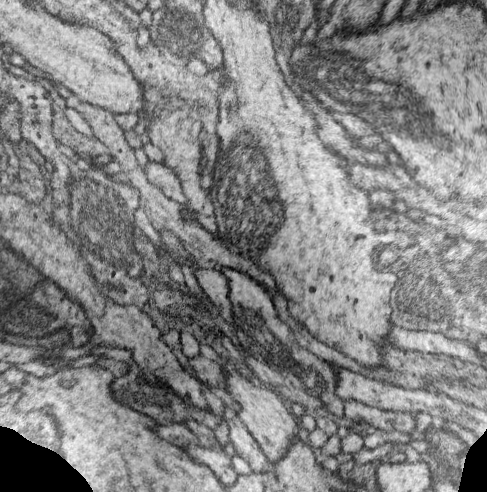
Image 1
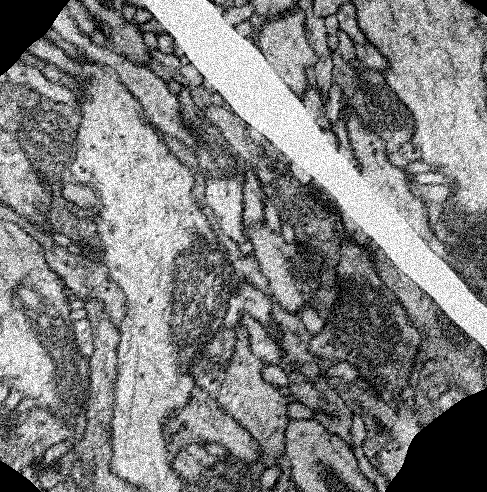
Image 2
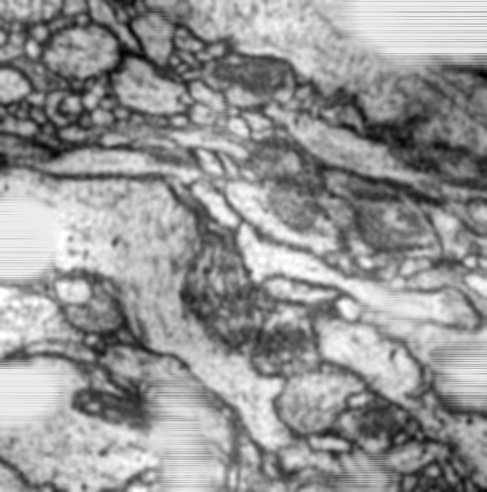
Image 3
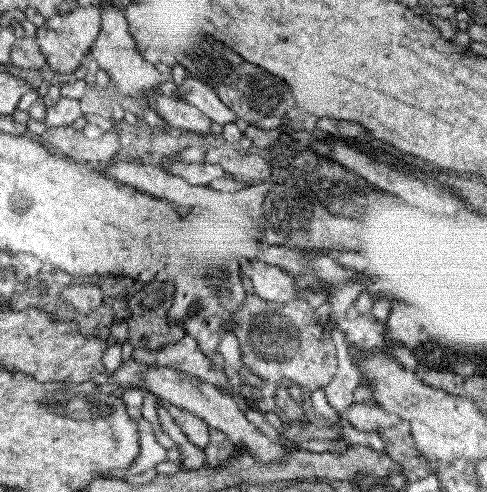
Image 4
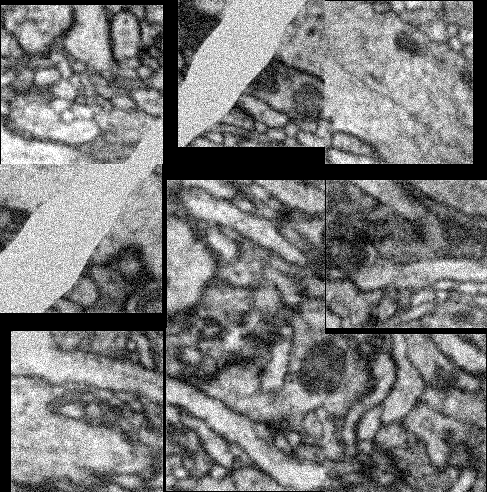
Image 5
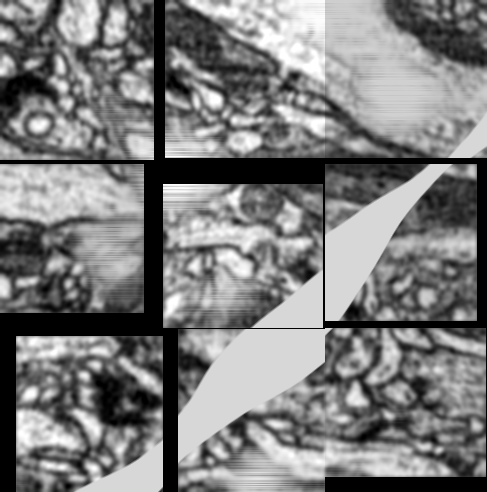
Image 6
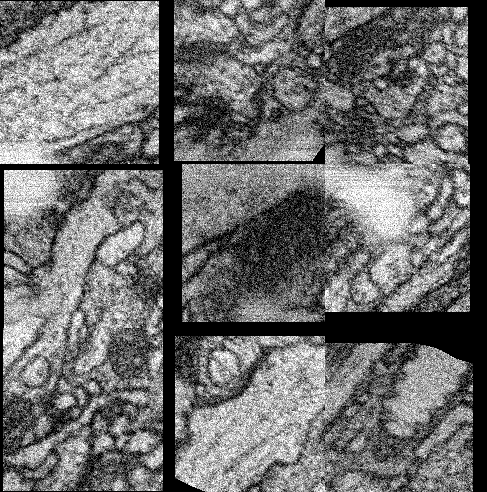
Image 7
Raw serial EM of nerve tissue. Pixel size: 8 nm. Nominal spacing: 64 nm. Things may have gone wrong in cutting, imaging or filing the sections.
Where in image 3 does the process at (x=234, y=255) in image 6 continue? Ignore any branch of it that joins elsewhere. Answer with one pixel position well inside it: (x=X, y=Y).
(x=279, y=289)

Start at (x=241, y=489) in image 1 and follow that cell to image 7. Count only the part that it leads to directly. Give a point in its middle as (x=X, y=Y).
(x=338, y=96)

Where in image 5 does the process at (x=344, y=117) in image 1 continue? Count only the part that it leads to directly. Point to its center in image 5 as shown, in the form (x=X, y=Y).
(x=220, y=453)

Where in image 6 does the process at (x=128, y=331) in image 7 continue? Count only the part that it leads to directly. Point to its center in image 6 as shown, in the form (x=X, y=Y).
(x=173, y=298)

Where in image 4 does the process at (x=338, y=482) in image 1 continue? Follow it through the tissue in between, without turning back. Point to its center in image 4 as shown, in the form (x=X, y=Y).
(x=65, y=41)

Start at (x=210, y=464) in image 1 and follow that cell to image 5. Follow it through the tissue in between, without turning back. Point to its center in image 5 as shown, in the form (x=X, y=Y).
(x=157, y=12)

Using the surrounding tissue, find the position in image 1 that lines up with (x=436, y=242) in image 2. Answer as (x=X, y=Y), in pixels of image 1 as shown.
(x=80, y=294)

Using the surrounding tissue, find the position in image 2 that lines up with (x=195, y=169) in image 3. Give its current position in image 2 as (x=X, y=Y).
(x=227, y=180)

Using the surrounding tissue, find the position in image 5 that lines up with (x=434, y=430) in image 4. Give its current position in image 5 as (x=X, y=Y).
(x=449, y=449)

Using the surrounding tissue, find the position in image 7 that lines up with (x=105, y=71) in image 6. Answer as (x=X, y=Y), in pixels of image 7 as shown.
(x=372, y=117)

